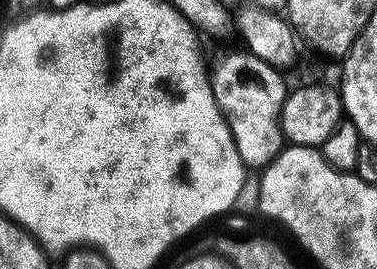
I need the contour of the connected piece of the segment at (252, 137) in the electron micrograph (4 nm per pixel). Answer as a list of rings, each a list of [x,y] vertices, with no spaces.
[[[248,50],[233,52],[225,56],[211,72],[213,93],[221,111],[227,114],[229,133],[239,150],[239,158],[246,169],[264,169],[271,163],[287,141],[281,133],[281,111],[285,105],[287,87],[278,69],[255,58]]]

